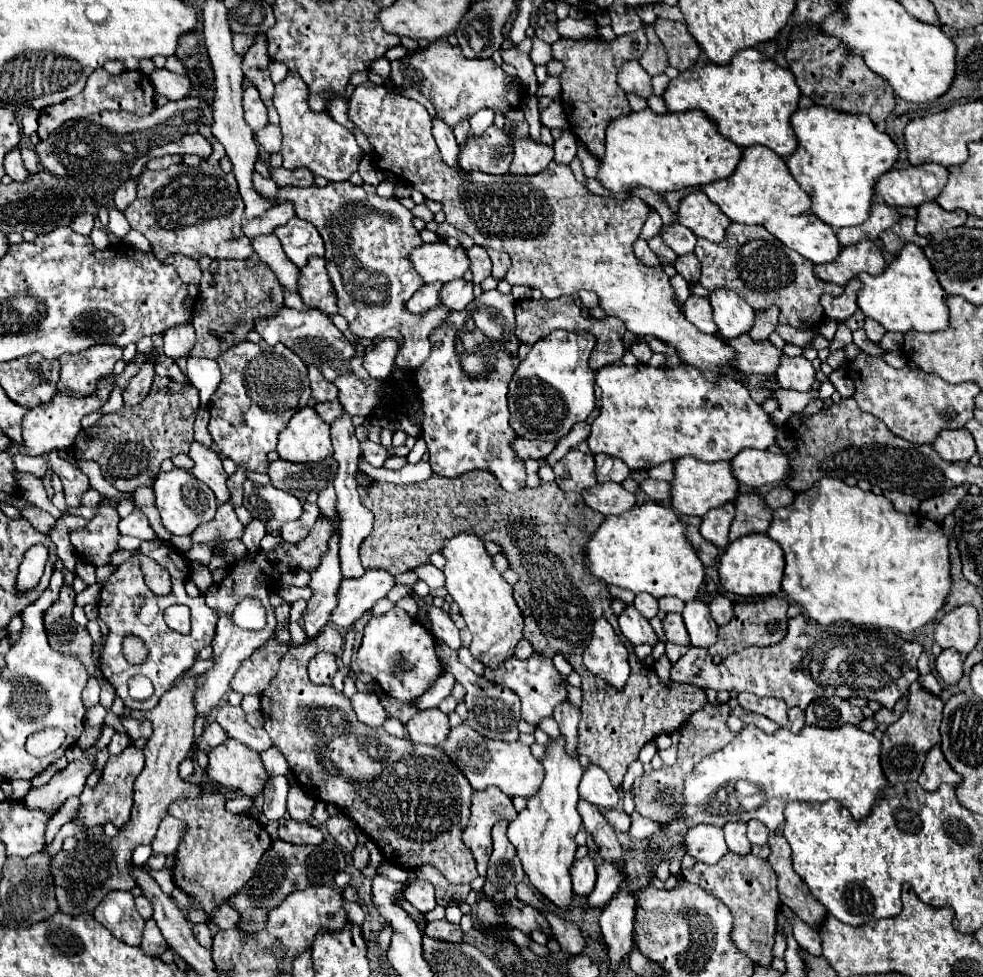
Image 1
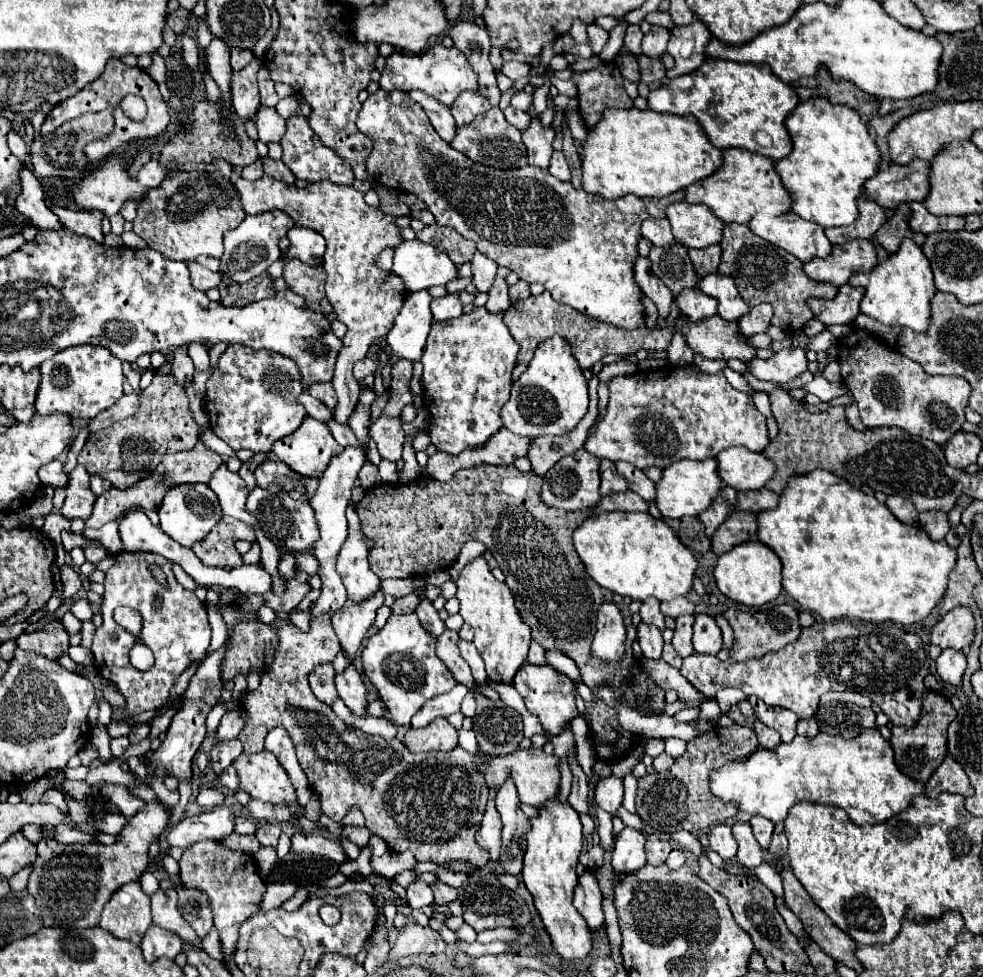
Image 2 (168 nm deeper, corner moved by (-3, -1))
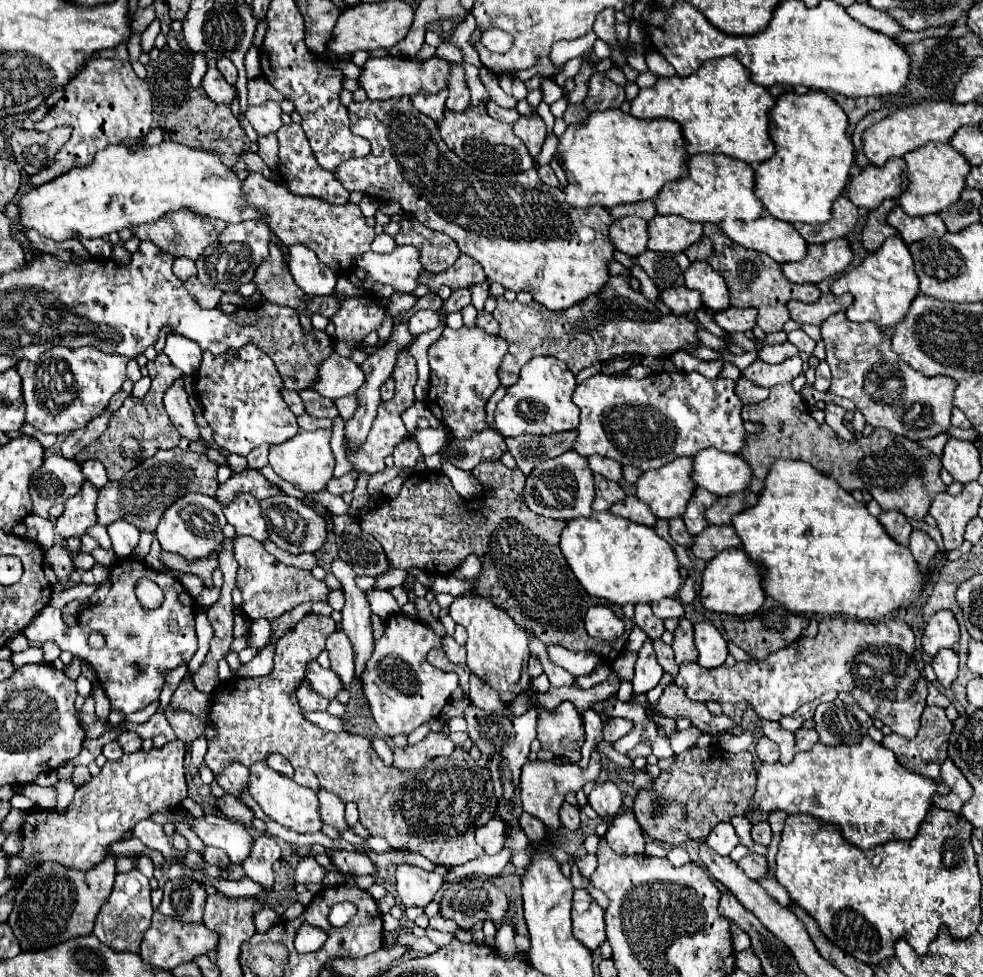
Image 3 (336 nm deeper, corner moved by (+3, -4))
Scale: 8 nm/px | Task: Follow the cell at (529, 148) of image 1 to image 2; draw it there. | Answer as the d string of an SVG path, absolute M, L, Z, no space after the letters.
M532 119L528 129L522 131L522 141L526 145L530 165L538 165L542 169L548 169L550 155L554 153L554 149L552 149L554 131L552 131L552 127L542 125L540 119Z

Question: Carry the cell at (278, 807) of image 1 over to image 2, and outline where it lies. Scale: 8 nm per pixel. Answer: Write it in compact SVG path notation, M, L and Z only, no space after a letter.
M262 825L256 831L256 837L260 841L260 847L276 847L278 837L280 837L280 827L278 825Z

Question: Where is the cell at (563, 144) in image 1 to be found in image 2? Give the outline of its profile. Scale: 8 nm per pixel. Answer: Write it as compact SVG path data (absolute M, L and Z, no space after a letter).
M554 151L548 171L554 177L558 177L560 181L570 181L570 169L568 169L568 163L566 163L566 159L564 159L564 155L560 151Z

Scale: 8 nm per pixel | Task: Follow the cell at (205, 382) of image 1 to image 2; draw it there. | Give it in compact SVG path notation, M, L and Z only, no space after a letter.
M191 343L188 345L188 355L194 361L194 367L198 371L206 371L210 361L208 361L208 347L201 343Z

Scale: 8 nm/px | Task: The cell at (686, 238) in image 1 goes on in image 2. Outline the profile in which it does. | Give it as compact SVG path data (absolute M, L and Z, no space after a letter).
M648 217L646 221L642 221L642 227L640 227L640 235L644 239L648 239L652 245L672 245L676 243L674 237L672 237L672 231L670 231L670 223L666 219L654 219L654 217Z

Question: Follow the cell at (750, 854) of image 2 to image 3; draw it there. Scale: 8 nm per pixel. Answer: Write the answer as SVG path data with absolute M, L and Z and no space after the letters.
M748 854L738 862L738 866L744 870L744 874L748 878L758 880L766 872L766 858L758 856L758 854Z

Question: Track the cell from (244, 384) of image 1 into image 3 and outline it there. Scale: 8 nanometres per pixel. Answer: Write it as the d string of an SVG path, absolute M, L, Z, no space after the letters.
M246 346L238 352L226 352L220 356L214 356L210 352L204 352L204 360L200 364L200 370L196 374L196 392L198 400L202 404L204 418L208 420L212 432L214 432L214 442L224 448L226 452L248 456L250 450L254 450L260 444L282 444L296 436L298 432L298 422L296 416L290 412L282 398L282 378L270 360L262 350L254 346Z

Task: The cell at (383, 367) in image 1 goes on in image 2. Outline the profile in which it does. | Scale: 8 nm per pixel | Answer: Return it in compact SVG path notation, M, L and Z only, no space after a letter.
M366 357L366 359L360 359L356 361L354 365L354 379L356 381L362 381L366 375L374 375L378 371L378 361L374 357Z

